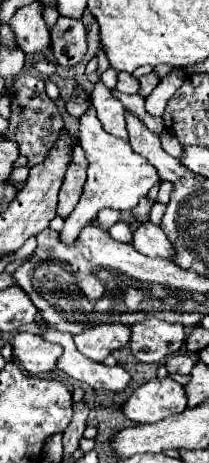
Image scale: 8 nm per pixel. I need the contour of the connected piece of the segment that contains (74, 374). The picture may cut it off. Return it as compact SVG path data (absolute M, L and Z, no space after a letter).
M40 316L36 318L36 322L42 326L40 336L44 340L56 342L56 344L60 344L64 348L60 360L56 362L56 368L62 370L64 374L68 374L70 378L76 378L76 380L88 384L90 388L96 388L96 390L104 388L104 390L112 390L112 392L122 392L130 384L130 374L122 366L108 368L108 366L104 366L100 362L84 358L76 350L72 334L48 328L48 324Z

